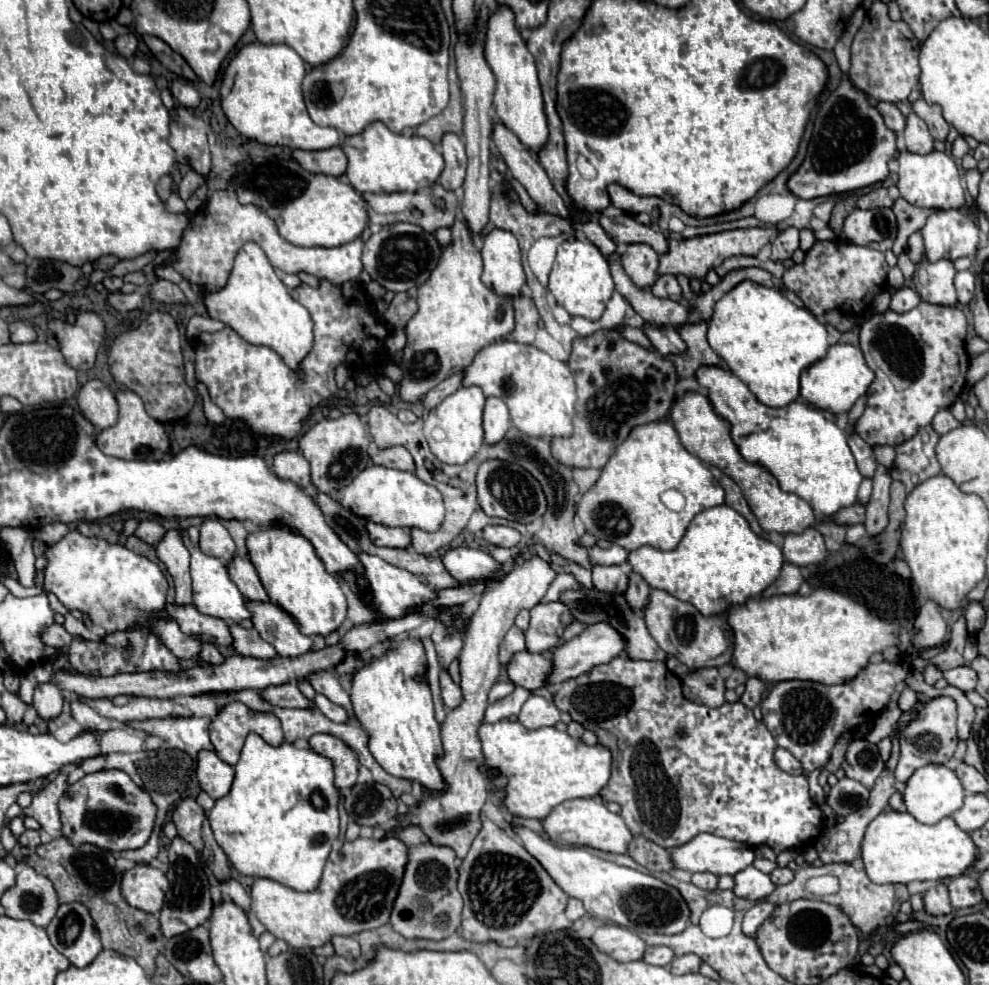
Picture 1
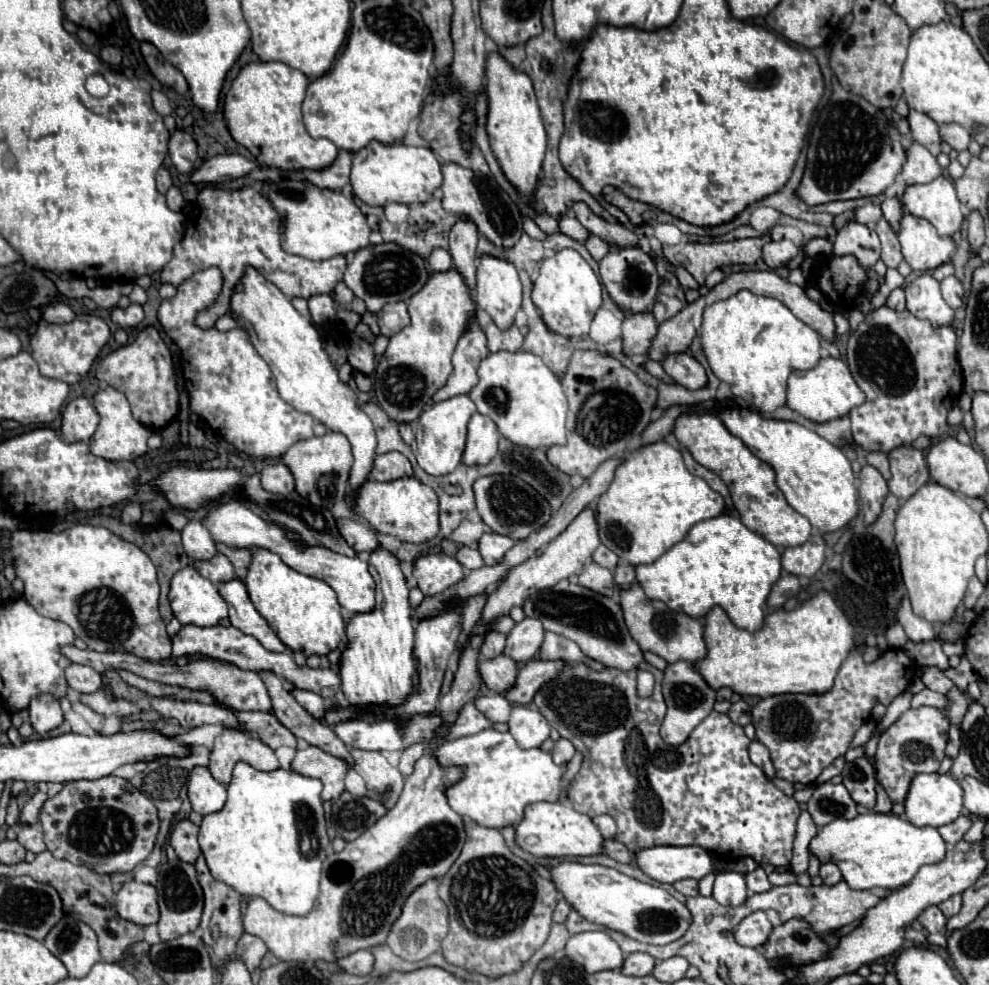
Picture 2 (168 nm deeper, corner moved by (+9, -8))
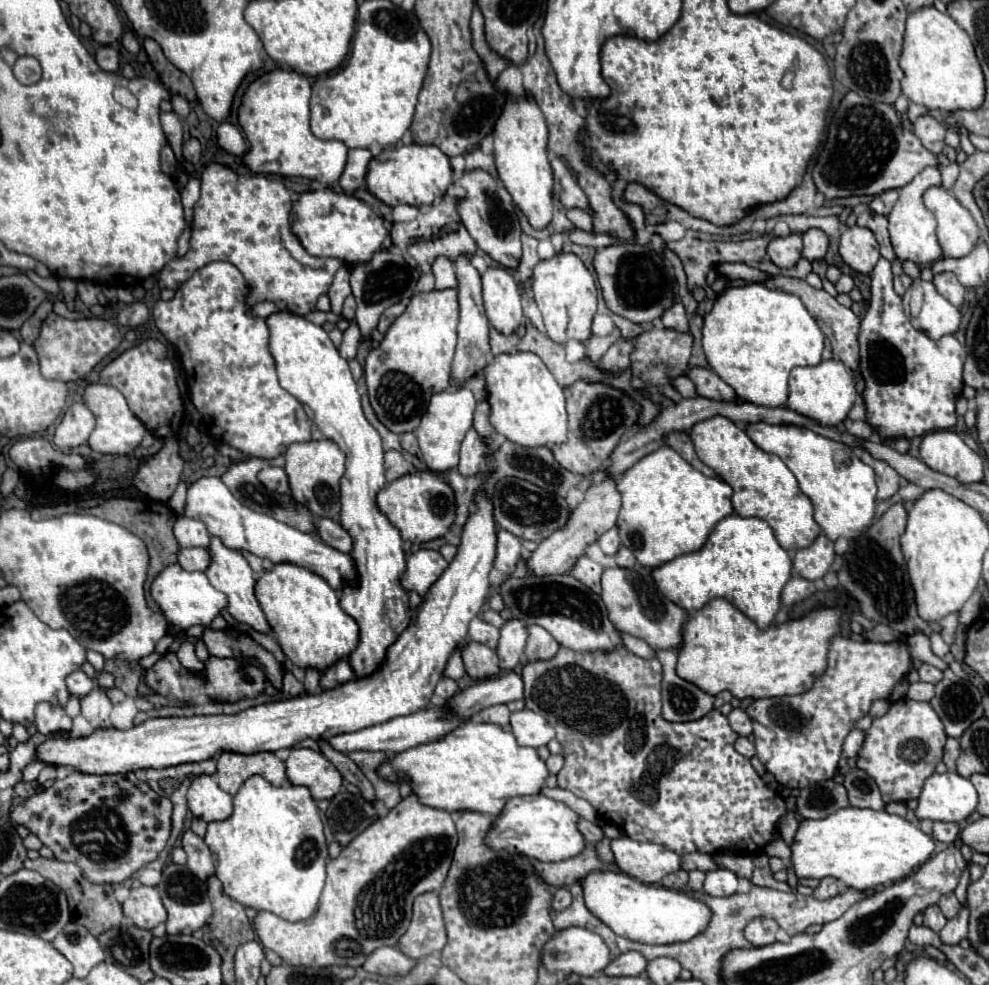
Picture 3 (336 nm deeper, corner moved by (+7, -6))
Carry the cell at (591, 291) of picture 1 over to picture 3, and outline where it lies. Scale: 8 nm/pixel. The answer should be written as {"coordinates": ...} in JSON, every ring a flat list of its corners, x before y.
{"coordinates":[[561,252,549,260,541,260,533,270,531,288,551,340,563,344,567,340,587,340,591,336,591,320,597,312,597,284,579,256]]}

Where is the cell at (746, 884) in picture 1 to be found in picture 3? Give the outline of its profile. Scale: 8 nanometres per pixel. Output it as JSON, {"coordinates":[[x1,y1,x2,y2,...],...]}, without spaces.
{"coordinates":[[731,870,707,872,703,890,709,896,733,896,737,892,737,876]]}

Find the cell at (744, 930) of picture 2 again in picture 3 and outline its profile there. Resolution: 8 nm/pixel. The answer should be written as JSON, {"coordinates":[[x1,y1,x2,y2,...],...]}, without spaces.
{"coordinates":[[755,918,745,926,745,938,753,944,753,946,767,946,775,942,775,934,777,934,779,926,775,920,771,918]]}

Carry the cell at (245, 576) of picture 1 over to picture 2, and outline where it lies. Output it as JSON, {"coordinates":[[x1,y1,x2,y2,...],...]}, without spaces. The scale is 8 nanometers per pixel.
{"coordinates":[[223,554,213,556,213,560,193,560,191,564,193,564,193,568,197,568,197,572,201,572,201,576,209,578,213,584,237,578,233,564]]}

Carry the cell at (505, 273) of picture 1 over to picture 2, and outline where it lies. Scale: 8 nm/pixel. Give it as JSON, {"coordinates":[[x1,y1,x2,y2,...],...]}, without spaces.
{"coordinates":[[481,256,477,266,477,288,475,288,475,306,479,310,485,310,491,320,497,324,497,328,505,330,513,326,515,314,521,308,521,280,517,276,517,270,511,262,499,260,493,256]]}

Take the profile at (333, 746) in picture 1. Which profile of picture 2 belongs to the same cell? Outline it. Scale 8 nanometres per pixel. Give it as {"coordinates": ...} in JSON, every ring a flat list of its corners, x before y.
{"coordinates":[[307,746,305,750,297,750,293,762,291,762,293,772,301,772,303,776,317,778,323,782,323,800,333,800,341,796,345,790,343,780,347,774,347,764,327,752,323,752,317,746]]}

